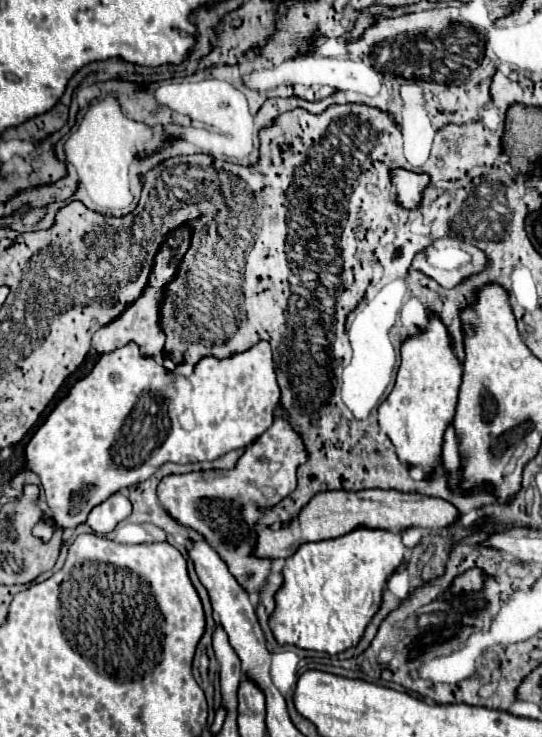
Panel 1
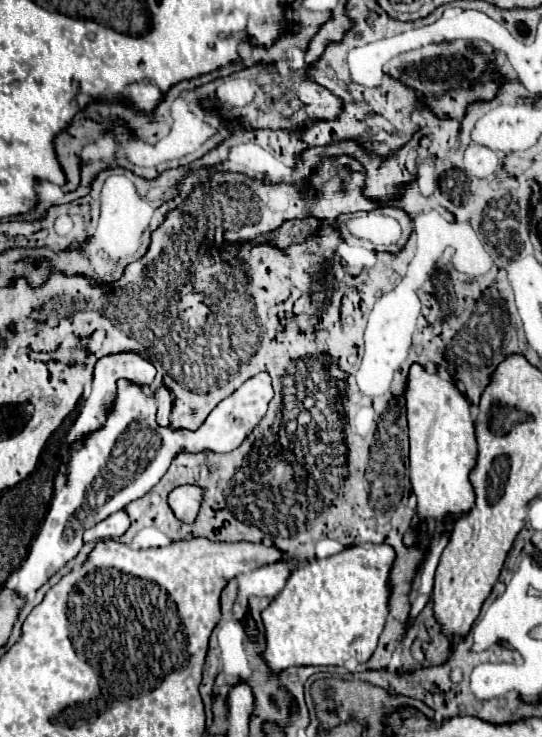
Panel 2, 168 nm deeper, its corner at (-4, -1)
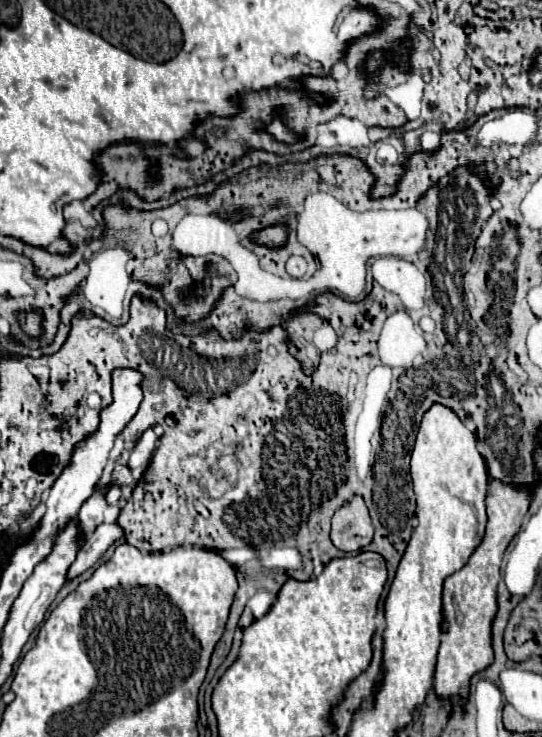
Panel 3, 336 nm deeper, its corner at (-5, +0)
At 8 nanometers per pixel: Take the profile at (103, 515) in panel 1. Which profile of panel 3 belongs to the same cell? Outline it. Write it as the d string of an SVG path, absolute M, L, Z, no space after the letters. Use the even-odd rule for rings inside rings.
M103 522L103 524L99 524L99 526L95 528L95 532L93 532L91 536L87 536L85 546L79 550L77 560L75 560L75 562L71 564L71 568L69 568L67 580L75 578L77 574L81 574L81 572L85 572L87 568L91 568L91 566L105 554L105 550L107 550L113 542L117 542L119 538L123 538L123 528L121 528L117 522L111 522L111 524Z

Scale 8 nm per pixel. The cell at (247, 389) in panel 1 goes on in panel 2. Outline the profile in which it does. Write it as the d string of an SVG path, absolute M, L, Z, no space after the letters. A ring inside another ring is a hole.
M256 375L232 397L224 399L198 431L172 431L170 427L162 429L156 425L156 399L148 391L150 387L134 387L134 383L126 381L118 383L118 401L106 425L72 445L70 463L66 465L68 483L58 485L52 507L30 545L28 557L6 582L6 586L14 589L24 603L32 601L36 591L78 555L82 549L82 533L86 529L144 497L162 479L178 451L232 451L266 415L268 403L274 395L270 375Z

